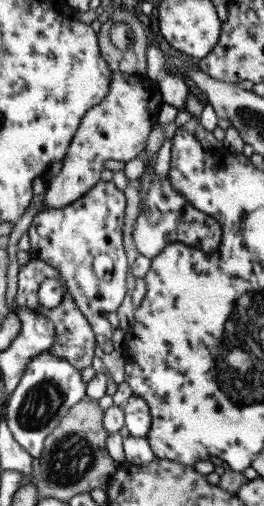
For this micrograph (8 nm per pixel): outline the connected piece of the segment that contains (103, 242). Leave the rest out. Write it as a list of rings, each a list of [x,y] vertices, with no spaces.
[[[102,179],[88,190],[81,198],[70,205],[61,208],[45,207],[31,220],[27,234],[30,236],[31,258],[41,259],[61,273],[61,284],[66,293],[71,293],[77,307],[83,311],[96,336],[97,344],[104,344],[112,340],[113,328],[107,317],[108,312],[115,312],[121,306],[127,294],[127,256],[123,246],[123,226],[127,200],[125,192],[118,189],[113,181]]]

